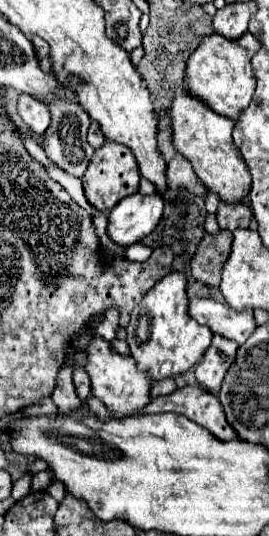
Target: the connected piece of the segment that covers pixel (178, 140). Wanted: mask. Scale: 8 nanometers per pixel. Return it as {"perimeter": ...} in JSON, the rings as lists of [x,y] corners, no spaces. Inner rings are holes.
{"perimeter":[[[181,92],[173,100],[171,126],[173,126],[173,144],[177,152],[191,162],[195,174],[207,186],[207,190],[219,194],[219,198],[229,206],[241,204],[251,190],[251,174],[247,164],[243,162],[241,152],[231,140],[235,122],[231,118],[213,114],[213,110],[209,110],[203,102],[197,102],[187,92]]]}

